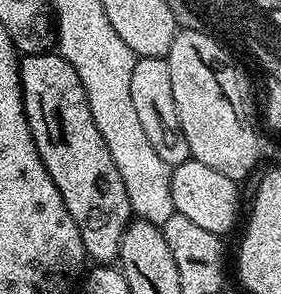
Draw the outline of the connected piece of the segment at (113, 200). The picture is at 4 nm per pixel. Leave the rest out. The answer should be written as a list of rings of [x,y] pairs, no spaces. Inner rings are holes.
[[[58,53],[24,54],[19,60],[19,80],[23,86],[23,108],[33,133],[33,141],[37,145],[37,153],[49,177],[53,177],[53,185],[57,185],[65,201],[65,209],[69,209],[69,217],[77,221],[88,260],[96,259],[94,262],[99,265],[114,264],[118,260],[127,225],[132,222],[133,212],[125,193],[125,181],[121,181],[121,173],[117,173],[117,165],[109,153],[109,145],[105,145],[105,137],[101,137],[101,132],[97,130],[93,113],[89,113],[89,101],[85,97],[81,77],[77,77],[77,69],[73,69],[73,65],[69,65],[69,61],[65,61]]]

